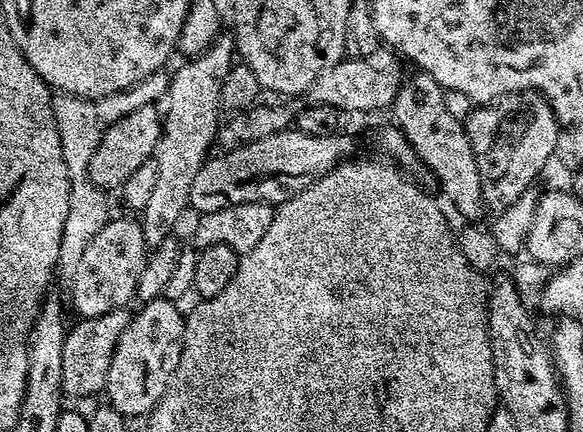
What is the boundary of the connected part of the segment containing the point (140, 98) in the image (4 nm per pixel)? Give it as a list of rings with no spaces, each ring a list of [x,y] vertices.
[[[160,70],[152,76],[146,76],[132,88],[126,88],[124,92],[114,92],[112,96],[88,98],[59,94],[54,97],[53,114],[57,118],[57,134],[61,134],[61,154],[69,170],[69,214],[65,214],[65,230],[61,230],[61,254],[57,265],[57,280],[63,286],[70,286],[73,282],[73,273],[77,270],[77,262],[85,251],[85,246],[89,246],[89,238],[93,238],[93,234],[97,234],[97,230],[105,226],[113,216],[110,206],[107,205],[108,193],[93,183],[87,173],[89,158],[93,158],[97,142],[101,142],[107,127],[129,114],[129,110],[139,104],[162,101],[167,95],[168,79],[168,73]]]

